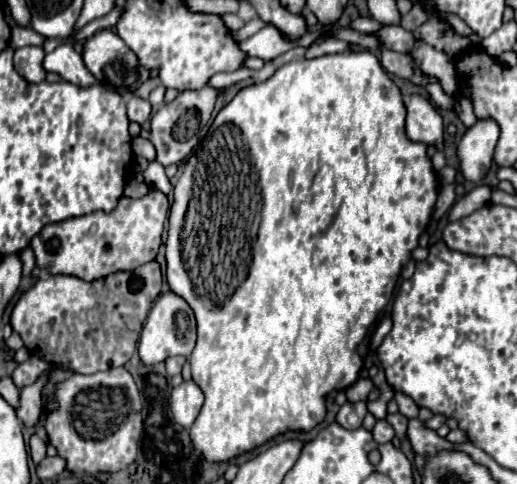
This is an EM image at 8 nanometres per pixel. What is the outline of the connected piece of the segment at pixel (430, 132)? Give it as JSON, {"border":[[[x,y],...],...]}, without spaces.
{"border":[[[412,95],[406,115],[406,133],[410,141],[444,149],[444,125],[438,111],[422,95]]]}

